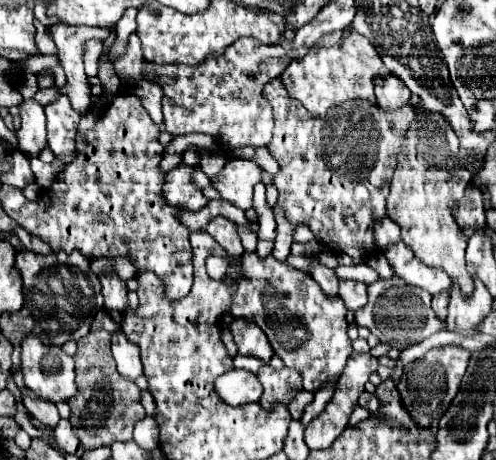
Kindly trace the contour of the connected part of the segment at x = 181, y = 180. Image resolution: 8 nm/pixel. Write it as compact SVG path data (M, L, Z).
M178 165L166 175L164 201L168 201L168 205L180 205L180 209L198 211L208 203L202 191L192 183L190 173L192 173L192 167Z

